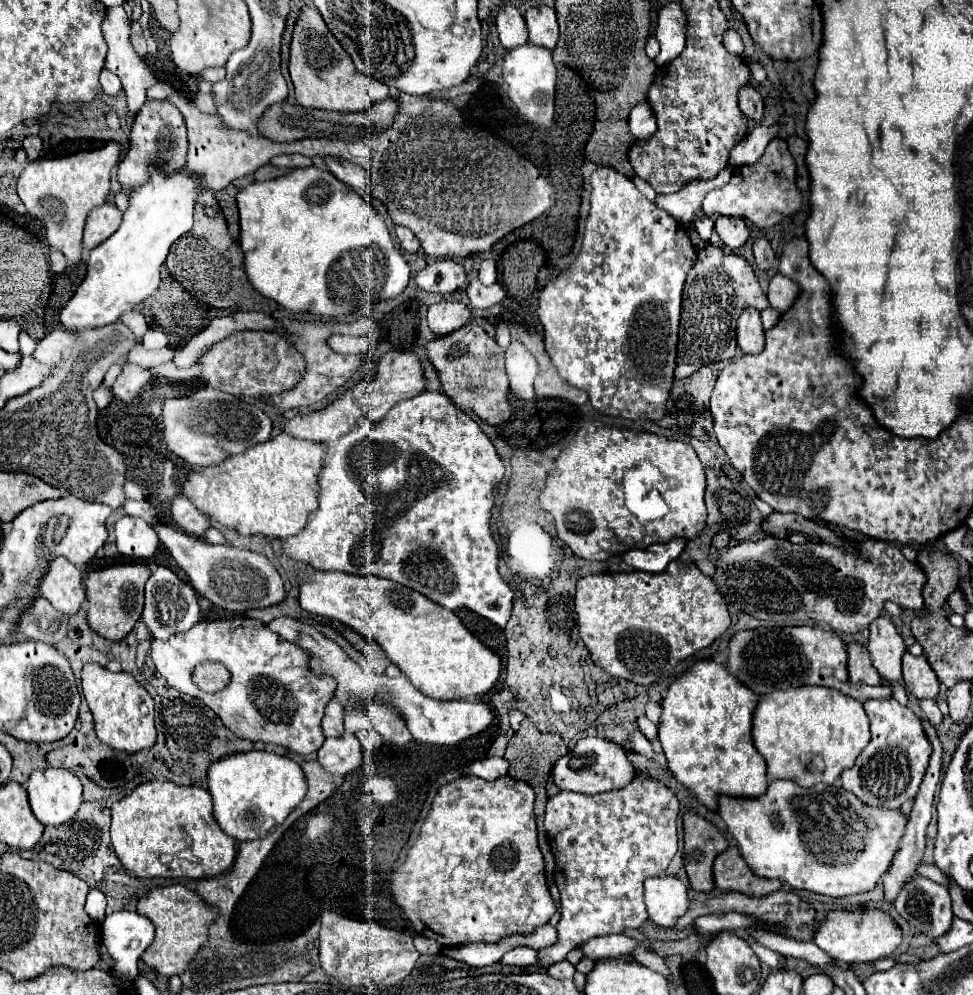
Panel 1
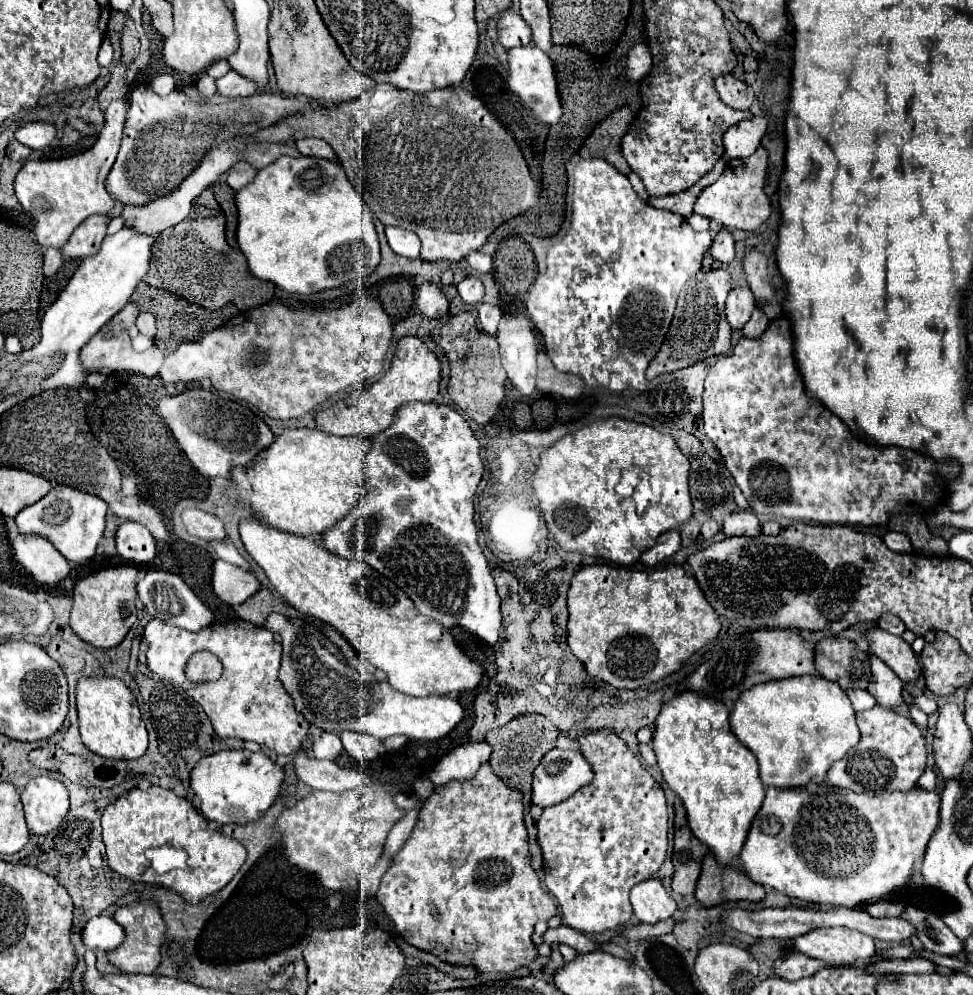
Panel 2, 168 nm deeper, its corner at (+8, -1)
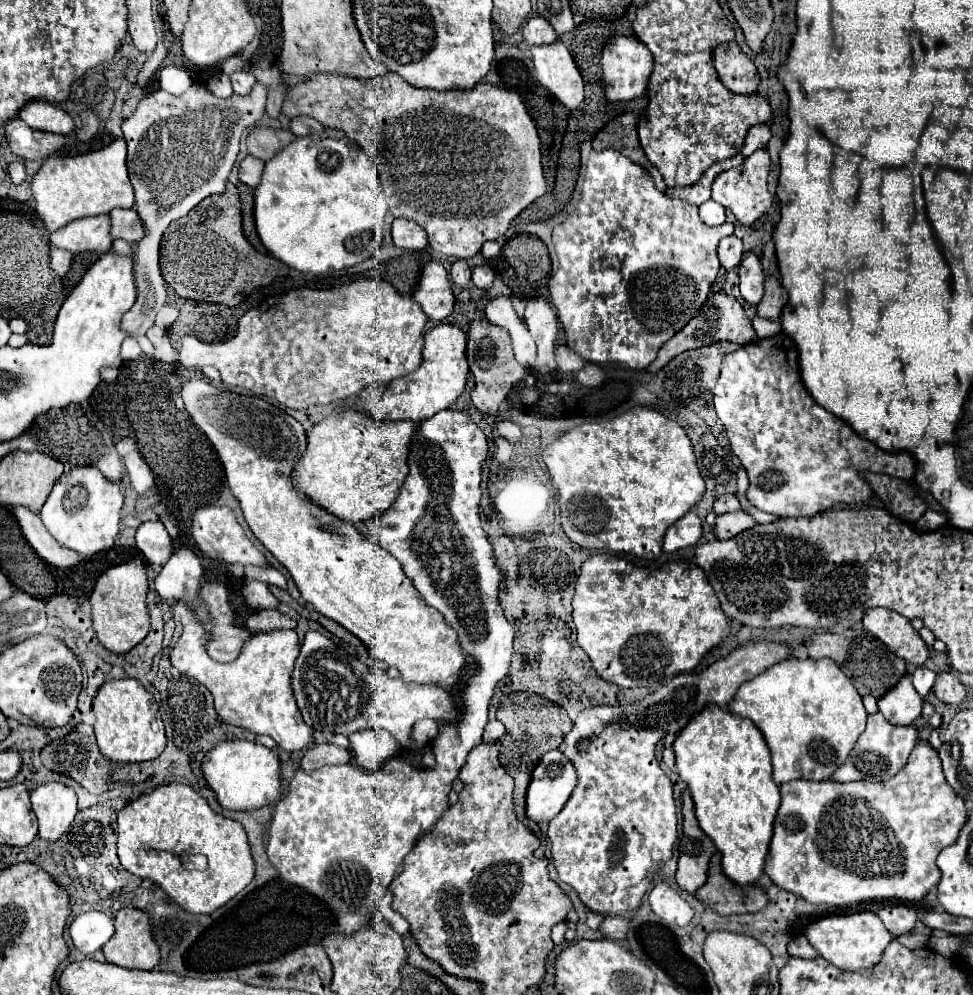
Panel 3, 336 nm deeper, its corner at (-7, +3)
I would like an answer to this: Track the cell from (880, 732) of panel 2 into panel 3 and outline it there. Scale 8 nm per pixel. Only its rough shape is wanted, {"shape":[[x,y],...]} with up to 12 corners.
{"shape":[[867,717],[839,783],[887,781],[907,763],[919,733]]}

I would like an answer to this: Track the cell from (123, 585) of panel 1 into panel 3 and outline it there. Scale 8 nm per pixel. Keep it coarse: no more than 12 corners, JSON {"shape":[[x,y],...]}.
{"shape":[[143,561],[105,571],[89,597],[101,645],[127,653],[149,633]]}

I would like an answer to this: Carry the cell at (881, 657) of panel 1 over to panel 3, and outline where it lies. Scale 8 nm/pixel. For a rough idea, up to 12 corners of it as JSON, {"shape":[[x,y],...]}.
{"shape":[[903,677],[879,701],[891,725],[911,725],[923,699]]}

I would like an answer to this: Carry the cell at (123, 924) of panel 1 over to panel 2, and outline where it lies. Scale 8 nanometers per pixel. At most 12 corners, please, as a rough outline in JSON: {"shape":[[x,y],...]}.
{"shape":[[92,917],[82,929],[82,943],[104,953],[126,941],[114,917]]}

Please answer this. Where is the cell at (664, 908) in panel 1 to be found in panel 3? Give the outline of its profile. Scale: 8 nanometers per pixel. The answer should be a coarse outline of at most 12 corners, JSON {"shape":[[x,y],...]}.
{"shape":[[657,883],[649,903],[669,927],[687,927],[693,909],[667,883]]}

